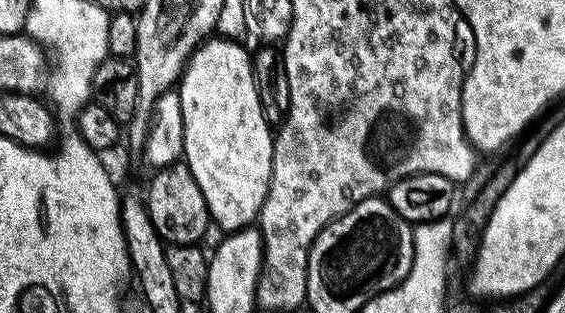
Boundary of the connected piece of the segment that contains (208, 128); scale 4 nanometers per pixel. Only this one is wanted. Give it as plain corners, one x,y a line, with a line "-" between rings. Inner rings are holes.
211,37
195,50
186,62
181,79
176,87
177,109
182,110
182,153
187,168
196,176
200,192
208,204
213,225
223,226
223,231
247,229
262,212
262,205
270,187
274,134
272,127
260,112
260,96
256,96
254,63
251,51
238,42
226,38

